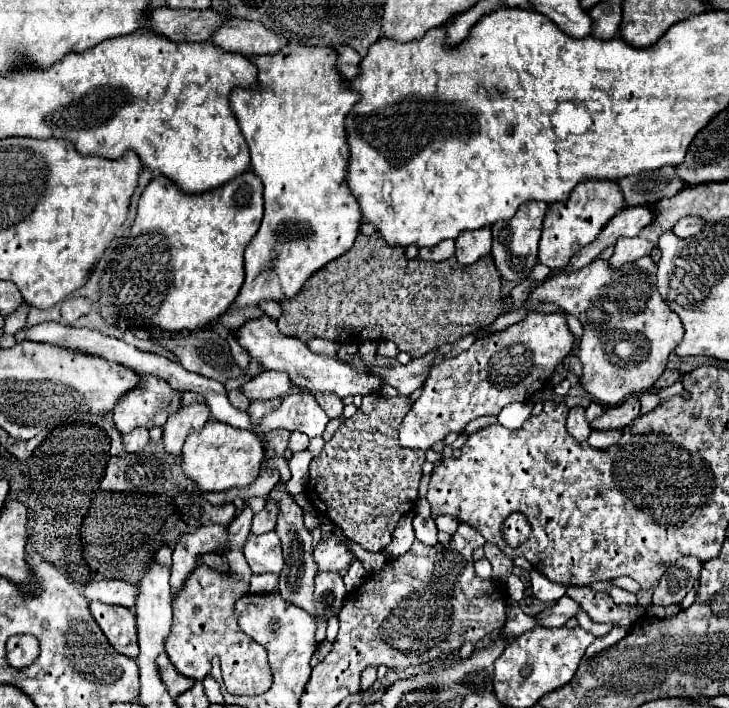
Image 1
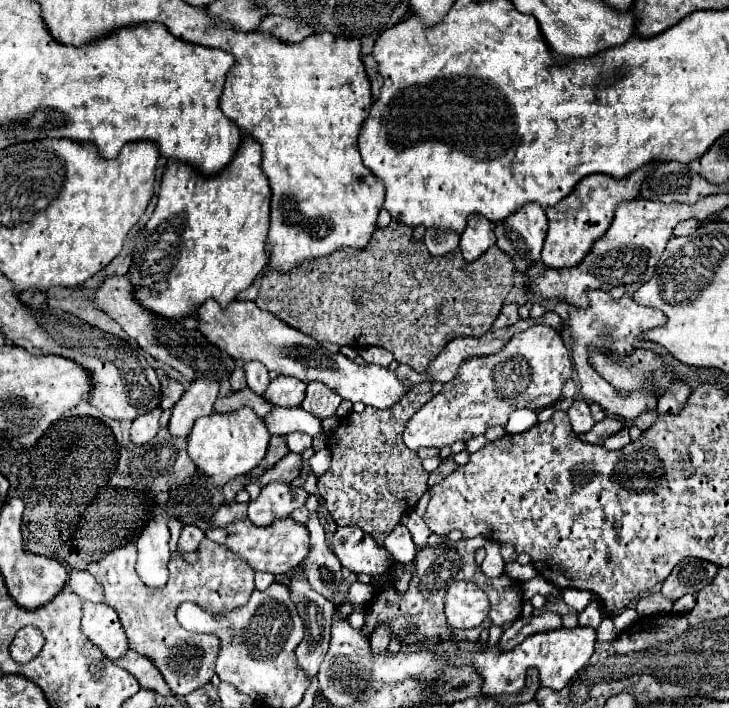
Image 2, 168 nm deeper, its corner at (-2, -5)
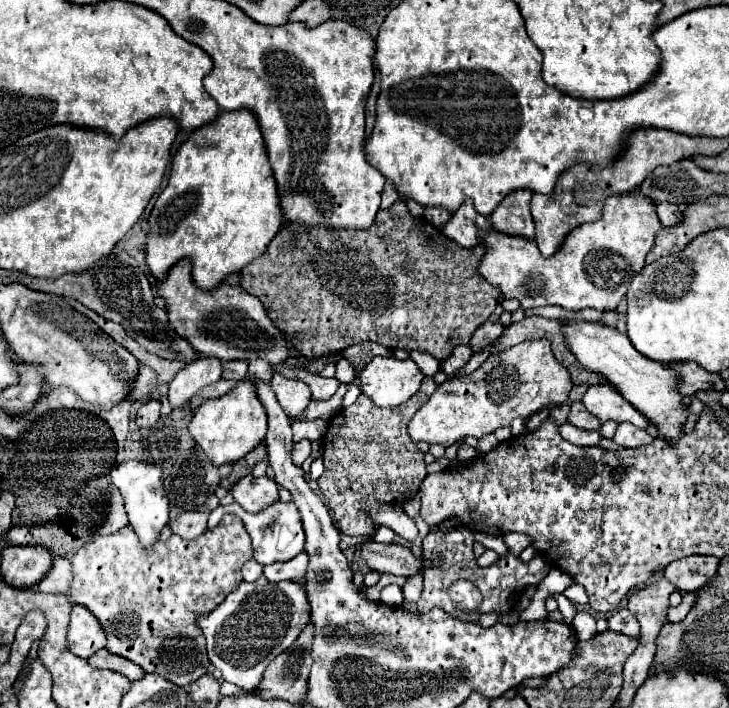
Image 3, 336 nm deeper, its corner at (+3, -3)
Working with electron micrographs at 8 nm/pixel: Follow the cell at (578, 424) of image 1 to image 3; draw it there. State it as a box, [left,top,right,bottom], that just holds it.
[569,402,601,430]

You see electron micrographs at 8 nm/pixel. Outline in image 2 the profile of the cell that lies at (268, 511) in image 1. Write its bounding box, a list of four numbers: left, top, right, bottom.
[248,482,308,528]

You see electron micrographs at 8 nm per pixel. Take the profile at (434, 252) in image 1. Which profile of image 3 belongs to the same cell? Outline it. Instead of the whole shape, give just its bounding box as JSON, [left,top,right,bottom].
[425,206,451,228]

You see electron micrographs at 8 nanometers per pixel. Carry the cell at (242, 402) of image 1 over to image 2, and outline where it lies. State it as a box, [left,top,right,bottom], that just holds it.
[230,364,246,392]

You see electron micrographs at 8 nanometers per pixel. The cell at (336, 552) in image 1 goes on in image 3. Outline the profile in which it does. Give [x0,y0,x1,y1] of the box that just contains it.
[361,542,423,576]

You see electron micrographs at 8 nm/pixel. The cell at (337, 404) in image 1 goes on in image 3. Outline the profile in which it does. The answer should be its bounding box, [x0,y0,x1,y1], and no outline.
[273,364,339,400]

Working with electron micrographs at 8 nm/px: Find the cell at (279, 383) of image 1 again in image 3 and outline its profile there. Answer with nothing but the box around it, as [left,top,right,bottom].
[271,374,311,416]

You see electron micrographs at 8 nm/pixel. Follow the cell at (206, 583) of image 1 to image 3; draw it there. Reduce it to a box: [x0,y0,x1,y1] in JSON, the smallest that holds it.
[67,514,251,686]

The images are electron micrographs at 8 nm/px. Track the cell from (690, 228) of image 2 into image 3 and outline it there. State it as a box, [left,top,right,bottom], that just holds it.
[655,202,681,226]

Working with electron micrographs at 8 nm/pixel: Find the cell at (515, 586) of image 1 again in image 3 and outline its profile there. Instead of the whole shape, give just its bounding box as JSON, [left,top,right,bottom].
[555,594,577,626]

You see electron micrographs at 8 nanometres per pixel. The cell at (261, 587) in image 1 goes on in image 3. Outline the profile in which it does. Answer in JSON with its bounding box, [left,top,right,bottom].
[241,558,263,582]

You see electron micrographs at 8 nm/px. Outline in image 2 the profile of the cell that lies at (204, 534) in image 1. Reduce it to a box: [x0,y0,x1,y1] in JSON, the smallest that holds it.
[178,524,206,554]

